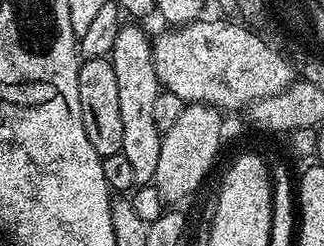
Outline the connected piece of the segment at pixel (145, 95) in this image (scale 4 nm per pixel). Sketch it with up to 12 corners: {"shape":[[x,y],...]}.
{"shape":[[126,23],[111,59],[123,146],[137,183],[152,181],[155,126],[150,37]]}

